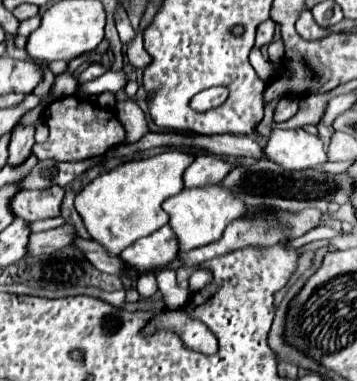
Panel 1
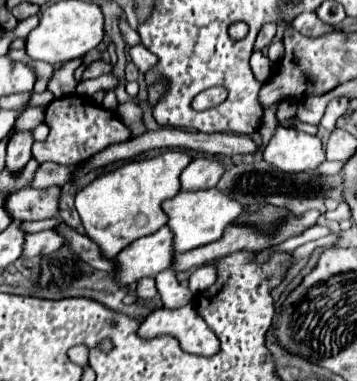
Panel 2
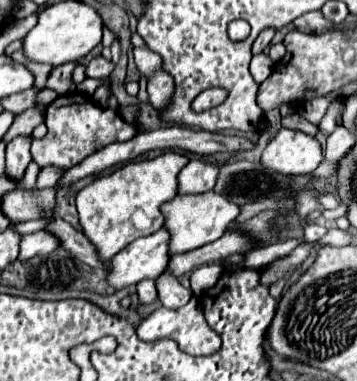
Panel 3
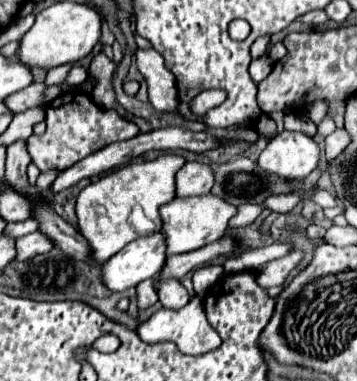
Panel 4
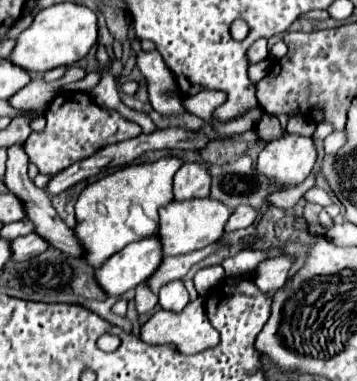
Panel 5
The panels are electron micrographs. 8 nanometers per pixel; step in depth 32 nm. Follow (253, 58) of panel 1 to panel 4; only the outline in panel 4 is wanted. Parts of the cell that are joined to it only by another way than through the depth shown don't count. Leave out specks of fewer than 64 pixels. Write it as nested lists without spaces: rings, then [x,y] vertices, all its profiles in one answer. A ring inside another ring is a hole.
[[[260,56],[260,58],[252,60],[252,64],[250,64],[250,76],[252,76],[252,80],[256,84],[262,82],[270,72],[272,72],[272,60],[270,60],[270,56]]]

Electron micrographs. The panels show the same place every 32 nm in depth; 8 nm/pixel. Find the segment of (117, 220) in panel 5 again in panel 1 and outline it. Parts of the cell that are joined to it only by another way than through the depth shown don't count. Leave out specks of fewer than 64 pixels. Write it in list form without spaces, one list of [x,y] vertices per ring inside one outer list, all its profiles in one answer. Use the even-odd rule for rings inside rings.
[[[168,150],[152,158],[122,162],[114,170],[94,178],[88,186],[84,186],[74,202],[90,236],[102,244],[109,254],[118,256],[138,238],[148,236],[168,224],[168,214],[162,210],[162,202],[184,188],[182,174],[192,162],[194,154]]]

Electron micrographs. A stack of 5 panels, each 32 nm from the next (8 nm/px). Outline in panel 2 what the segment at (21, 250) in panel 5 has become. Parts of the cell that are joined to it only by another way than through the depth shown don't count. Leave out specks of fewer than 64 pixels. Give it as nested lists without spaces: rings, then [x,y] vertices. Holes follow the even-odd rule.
[[[44,230],[38,234],[28,234],[24,242],[24,258],[52,254],[66,244],[64,236],[58,230]]]

